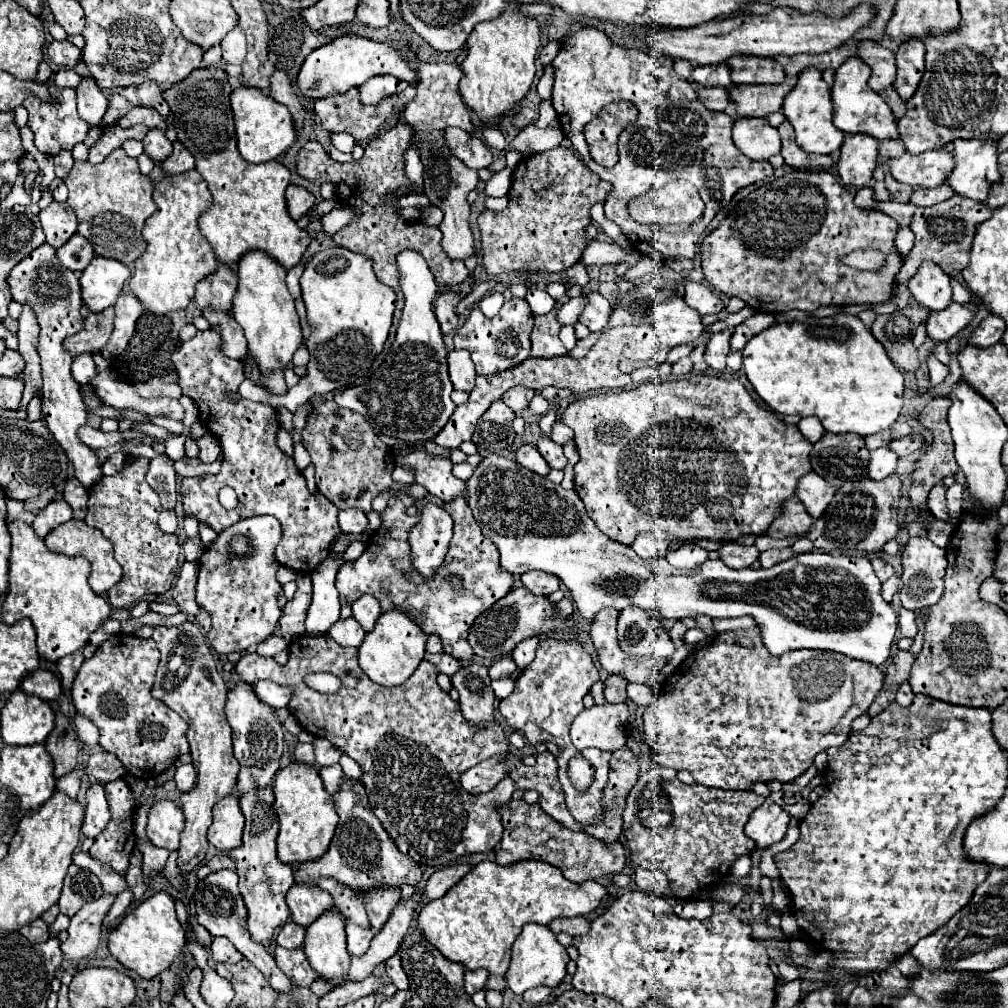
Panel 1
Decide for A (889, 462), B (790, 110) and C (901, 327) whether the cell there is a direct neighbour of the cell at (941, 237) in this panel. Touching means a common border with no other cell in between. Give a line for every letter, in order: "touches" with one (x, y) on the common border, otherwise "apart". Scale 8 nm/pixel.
A: apart
B: apart
C: apart

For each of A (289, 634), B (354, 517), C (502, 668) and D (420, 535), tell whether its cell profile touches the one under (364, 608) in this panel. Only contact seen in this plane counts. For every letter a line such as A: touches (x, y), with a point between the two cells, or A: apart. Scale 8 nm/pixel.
A: apart
B: apart
C: apart
D: apart

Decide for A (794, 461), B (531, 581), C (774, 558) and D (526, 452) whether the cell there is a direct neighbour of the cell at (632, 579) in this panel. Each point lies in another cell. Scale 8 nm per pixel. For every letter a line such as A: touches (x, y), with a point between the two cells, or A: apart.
A: touches (595, 521)
B: touches (545, 572)
C: touches (776, 564)
D: touches (529, 469)

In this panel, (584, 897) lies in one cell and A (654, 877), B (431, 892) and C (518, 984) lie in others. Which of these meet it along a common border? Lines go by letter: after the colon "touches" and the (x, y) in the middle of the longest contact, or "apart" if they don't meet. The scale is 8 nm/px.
A: apart
B: touches (453, 885)
C: touches (517, 937)

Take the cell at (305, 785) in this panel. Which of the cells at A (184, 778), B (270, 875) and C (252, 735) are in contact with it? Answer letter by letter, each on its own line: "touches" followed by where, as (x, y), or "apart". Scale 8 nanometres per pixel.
A: apart
B: touches (278, 828)
C: touches (274, 776)

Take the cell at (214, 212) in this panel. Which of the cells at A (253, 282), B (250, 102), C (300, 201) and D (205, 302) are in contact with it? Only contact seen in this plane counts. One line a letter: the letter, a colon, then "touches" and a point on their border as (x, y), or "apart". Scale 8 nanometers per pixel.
A: touches (265, 254)
B: touches (236, 138)
C: touches (287, 204)
D: touches (227, 265)

